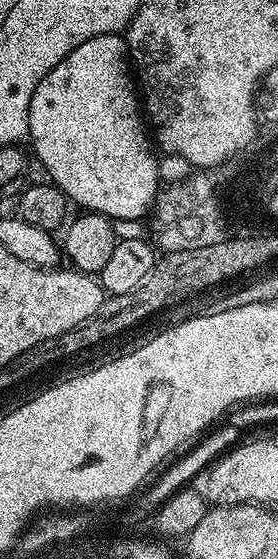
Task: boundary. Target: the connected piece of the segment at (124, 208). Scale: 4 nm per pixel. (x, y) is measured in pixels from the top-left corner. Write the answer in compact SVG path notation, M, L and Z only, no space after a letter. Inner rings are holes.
M120 34L100 35L83 41L83 45L63 57L63 61L39 81L31 97L27 139L33 142L36 162L45 166L50 180L70 204L77 206L78 203L86 212L105 215L114 221L141 219L150 214L163 180L159 159L153 156L155 147L143 118L139 91L131 74L127 44Z

